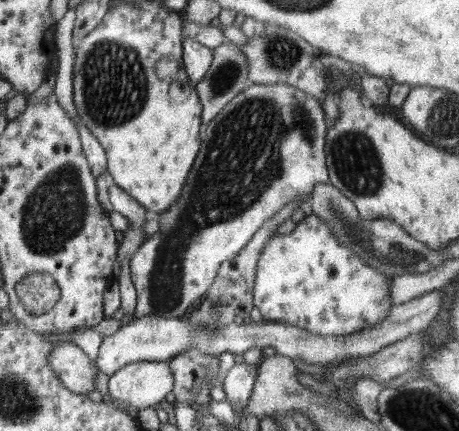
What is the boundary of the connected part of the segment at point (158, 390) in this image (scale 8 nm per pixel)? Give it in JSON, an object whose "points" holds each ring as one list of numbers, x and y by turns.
{"points":[[136,361,115,372,109,378,108,388,112,399,127,402,139,410,164,401,166,394,173,390,173,383,173,370,170,369,168,362]]}

